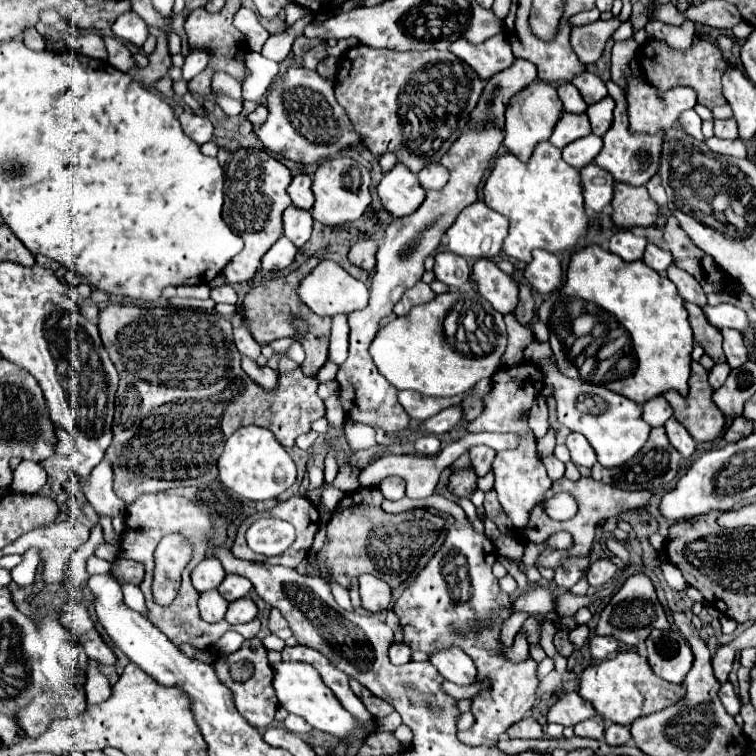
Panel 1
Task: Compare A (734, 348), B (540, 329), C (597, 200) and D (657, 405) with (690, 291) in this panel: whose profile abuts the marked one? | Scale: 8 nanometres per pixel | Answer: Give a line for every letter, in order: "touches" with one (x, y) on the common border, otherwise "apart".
A: apart
B: apart
C: apart
D: apart

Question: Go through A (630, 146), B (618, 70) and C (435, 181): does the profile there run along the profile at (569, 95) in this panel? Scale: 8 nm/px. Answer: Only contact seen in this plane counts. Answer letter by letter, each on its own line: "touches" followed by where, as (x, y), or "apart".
A: apart
B: apart
C: apart

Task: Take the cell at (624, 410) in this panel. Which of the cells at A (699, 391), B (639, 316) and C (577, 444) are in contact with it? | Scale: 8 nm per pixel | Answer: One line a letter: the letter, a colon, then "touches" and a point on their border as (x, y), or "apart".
A: apart
B: touches (621, 394)
C: touches (588, 442)

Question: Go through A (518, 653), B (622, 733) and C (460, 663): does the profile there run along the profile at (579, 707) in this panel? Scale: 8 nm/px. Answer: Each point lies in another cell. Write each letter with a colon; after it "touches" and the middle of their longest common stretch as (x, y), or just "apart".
A: apart
B: apart
C: apart

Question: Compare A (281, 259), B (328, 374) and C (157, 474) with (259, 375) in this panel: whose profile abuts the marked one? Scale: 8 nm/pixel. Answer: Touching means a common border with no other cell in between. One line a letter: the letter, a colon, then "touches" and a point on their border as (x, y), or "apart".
A: apart
B: apart
C: touches (254, 380)

